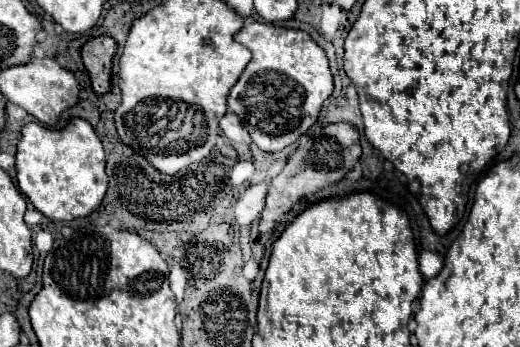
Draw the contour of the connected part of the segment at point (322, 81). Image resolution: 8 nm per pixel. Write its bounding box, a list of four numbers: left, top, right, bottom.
[228,22,334,152]

